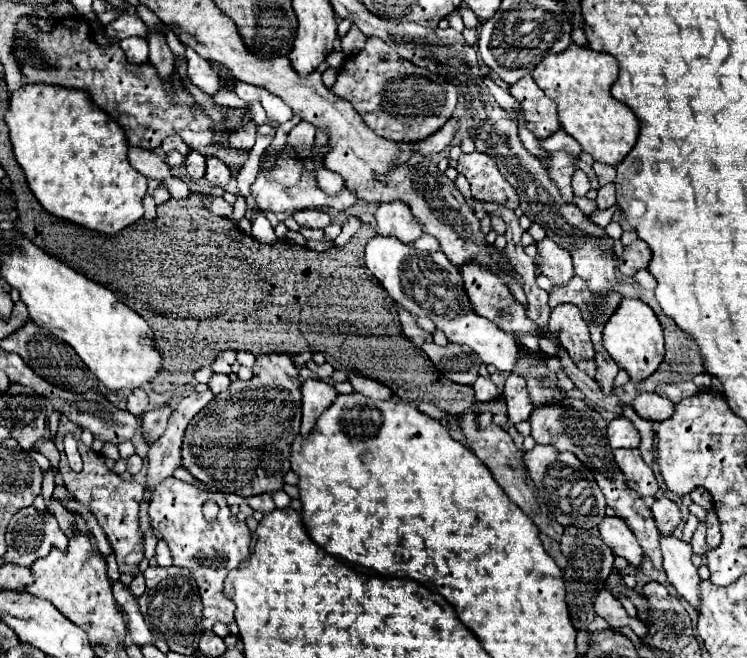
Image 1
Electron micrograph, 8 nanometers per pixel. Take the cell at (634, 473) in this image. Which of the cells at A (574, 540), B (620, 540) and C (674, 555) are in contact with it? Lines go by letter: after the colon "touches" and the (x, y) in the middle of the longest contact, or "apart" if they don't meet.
A: apart
B: apart
C: apart

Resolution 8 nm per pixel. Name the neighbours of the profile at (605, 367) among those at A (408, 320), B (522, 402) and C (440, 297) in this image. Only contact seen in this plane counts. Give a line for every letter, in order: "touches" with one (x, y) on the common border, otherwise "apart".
A: apart
B: apart
C: apart

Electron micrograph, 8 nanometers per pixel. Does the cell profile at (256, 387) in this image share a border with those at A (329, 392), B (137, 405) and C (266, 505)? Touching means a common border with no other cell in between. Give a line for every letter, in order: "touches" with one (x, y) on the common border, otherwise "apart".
A: touches (301, 409)
B: apart
C: touches (258, 494)

